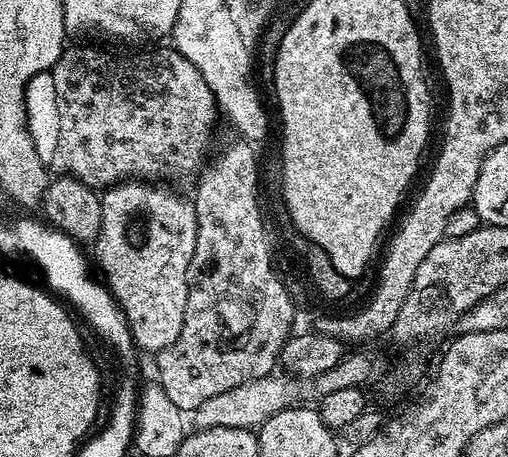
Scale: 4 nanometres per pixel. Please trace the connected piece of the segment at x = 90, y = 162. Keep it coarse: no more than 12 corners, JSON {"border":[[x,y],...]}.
{"border":[[66,47],[68,175],[202,171],[219,108],[176,50]]}

